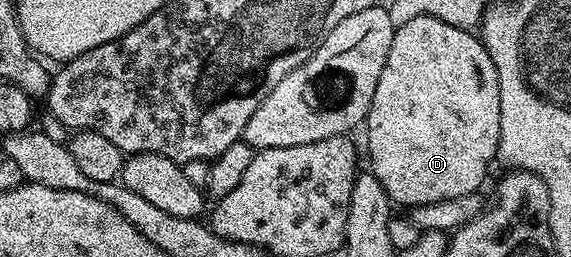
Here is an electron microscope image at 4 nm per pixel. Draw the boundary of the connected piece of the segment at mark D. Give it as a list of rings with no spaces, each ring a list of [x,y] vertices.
[[[412,18],[412,22],[404,22],[404,26],[395,28],[392,38],[392,50],[388,50],[388,62],[384,62],[384,70],[380,70],[380,82],[376,82],[376,94],[372,94],[372,106],[364,121],[366,128],[366,148],[370,151],[369,171],[380,178],[380,186],[389,194],[395,205],[406,204],[407,207],[424,205],[428,202],[444,202],[444,198],[460,198],[460,194],[472,194],[479,191],[486,180],[486,171],[490,163],[495,163],[500,142],[500,82],[496,74],[496,66],[488,54],[485,44],[474,32],[465,32],[456,26],[448,26],[448,22],[440,22],[440,18]]]

